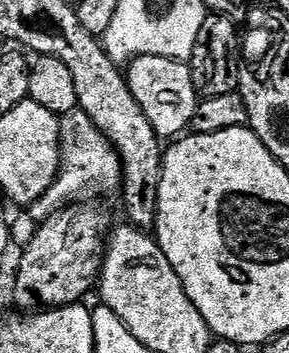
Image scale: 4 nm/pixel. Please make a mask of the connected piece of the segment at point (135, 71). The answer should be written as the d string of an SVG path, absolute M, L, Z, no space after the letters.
M153 51L146 52L144 55L146 57L135 58L130 63L129 69L127 68L129 90L135 95L139 107L143 107L158 137L180 138L192 126L199 100L199 94L193 82L193 73L186 62L158 57Z

